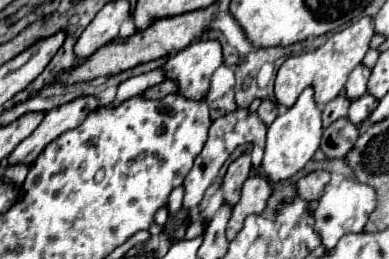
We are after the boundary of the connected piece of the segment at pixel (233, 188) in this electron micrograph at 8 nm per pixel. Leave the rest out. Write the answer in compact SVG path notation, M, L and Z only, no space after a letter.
M242 153L236 161L230 163L230 167L228 167L226 175L224 175L224 183L222 183L224 201L228 201L230 205L236 205L236 203L238 203L242 183L244 183L246 177L250 175L250 169L252 169L250 153Z

